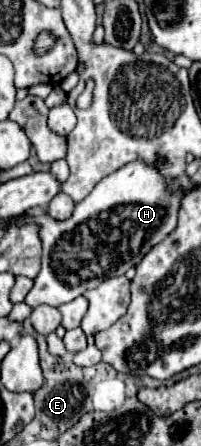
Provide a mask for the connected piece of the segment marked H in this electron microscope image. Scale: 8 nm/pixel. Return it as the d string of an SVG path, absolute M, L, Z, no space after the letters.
M134 161L104 177L84 201L76 203L76 211L70 219L56 221L50 215L18 219L18 225L38 223L44 243L42 269L24 301L32 309L38 305L60 307L84 291L98 287L104 279L120 277L130 267L136 267L142 257L176 227L184 193L168 195L166 183L168 179L162 177L156 167Z

